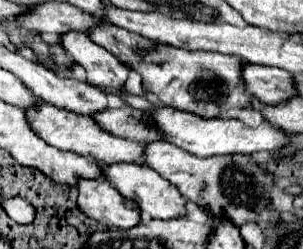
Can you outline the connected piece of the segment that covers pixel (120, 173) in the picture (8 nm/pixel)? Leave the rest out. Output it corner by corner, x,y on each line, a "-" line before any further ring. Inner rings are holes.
116,162
116,166
104,166
100,164
100,170
104,170
104,178
116,186
116,190
120,190
120,194
128,200
134,200
150,218
174,218
176,214
184,214
186,212
186,200
180,196
180,192
176,190
176,186
172,186
166,178
160,178
160,174
156,174
152,168
148,166
136,166
132,162

